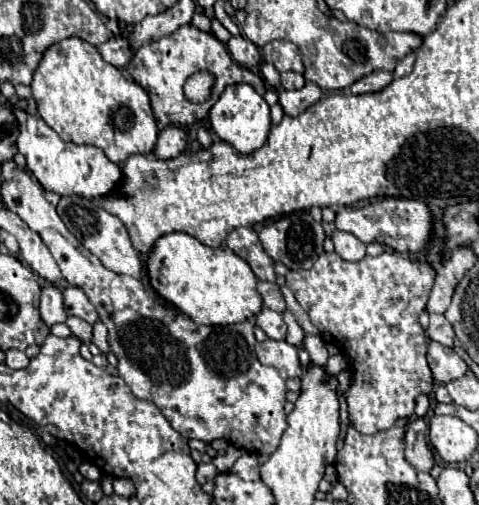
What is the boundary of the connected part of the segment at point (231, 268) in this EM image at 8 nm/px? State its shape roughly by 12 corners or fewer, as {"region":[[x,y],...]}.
{"region":[[184,232],[148,252],[150,286],[196,324],[262,310],[230,248]]}

